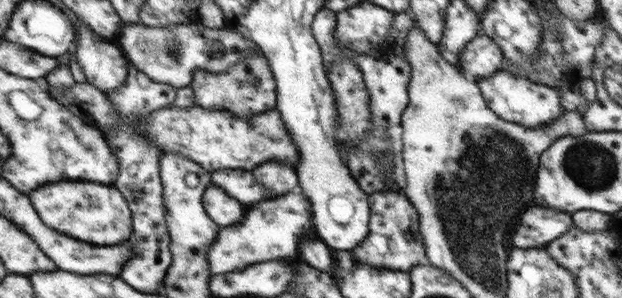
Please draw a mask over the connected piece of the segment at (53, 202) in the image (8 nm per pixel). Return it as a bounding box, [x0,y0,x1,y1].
[32,181,132,245]

